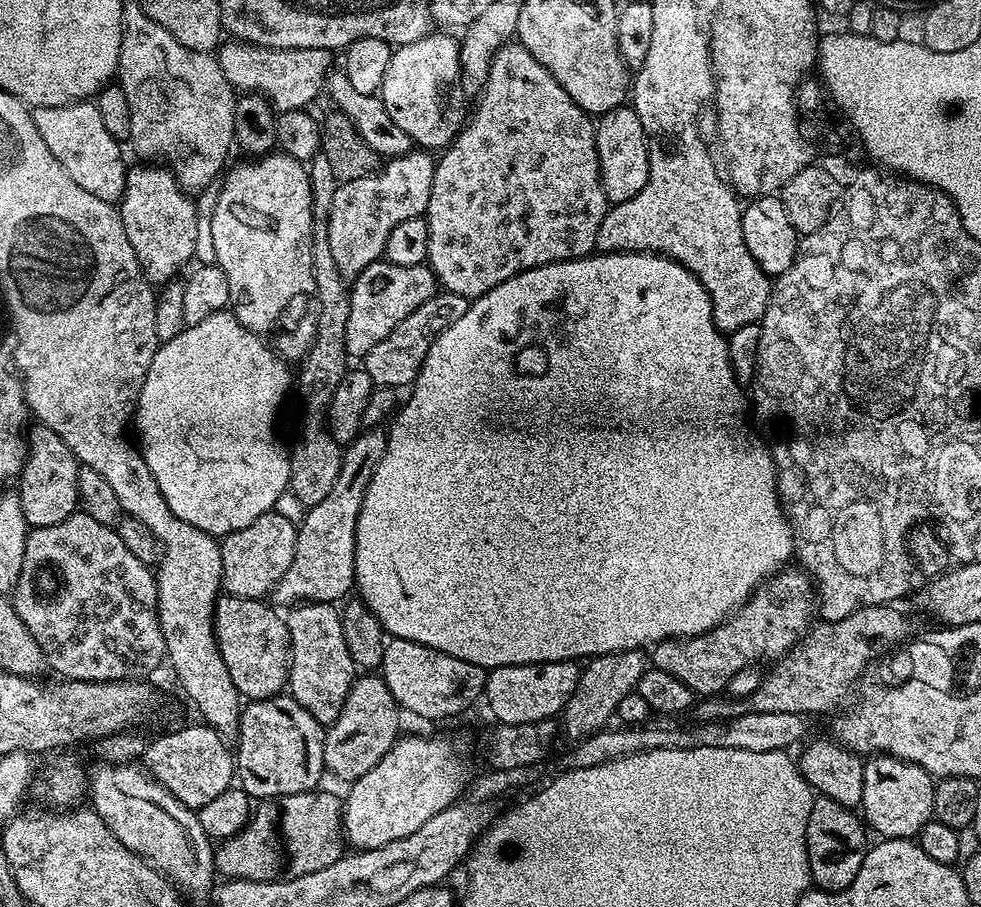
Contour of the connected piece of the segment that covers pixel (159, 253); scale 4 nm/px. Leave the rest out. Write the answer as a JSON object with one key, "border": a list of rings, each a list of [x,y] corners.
{"border":[[[144,166],[148,168],[128,168],[128,184],[124,188],[124,196],[118,201],[118,211],[122,218],[122,226],[126,230],[126,238],[130,238],[130,246],[134,246],[134,254],[138,254],[138,262],[142,266],[144,276],[153,286],[164,286],[175,281],[180,267],[195,257],[194,242],[198,242],[198,214],[196,200],[181,188],[179,182],[164,166]]]}

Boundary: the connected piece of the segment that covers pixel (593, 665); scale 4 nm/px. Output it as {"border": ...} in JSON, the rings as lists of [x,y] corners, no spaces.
{"border":[[[640,650],[591,657],[581,667],[578,686],[563,710],[563,733],[565,730],[572,742],[579,742],[603,729],[609,723],[607,720],[611,721],[615,717],[618,702],[622,702],[622,698],[626,698],[626,694],[636,691],[636,683],[642,678],[645,670],[646,656]]]}

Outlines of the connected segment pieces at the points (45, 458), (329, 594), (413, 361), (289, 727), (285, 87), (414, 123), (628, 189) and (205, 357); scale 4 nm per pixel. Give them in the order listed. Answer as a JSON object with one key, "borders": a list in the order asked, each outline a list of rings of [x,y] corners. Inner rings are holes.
{"borders":[[[[36,426],[30,432],[26,436],[30,447],[18,477],[18,495],[29,529],[45,528],[70,518],[77,511],[80,504],[78,478],[81,463],[70,450],[70,446],[66,446],[64,439],[54,430]]],[[[368,426],[361,431],[360,435],[343,449],[340,458],[340,473],[338,482],[334,482],[334,487],[326,498],[318,506],[307,509],[296,529],[296,550],[294,552],[294,562],[290,564],[290,570],[277,582],[272,589],[271,599],[276,599],[277,605],[288,604],[287,606],[299,606],[302,604],[331,604],[335,605],[336,600],[340,600],[349,591],[353,591],[356,582],[356,563],[354,562],[354,550],[356,549],[356,523],[358,514],[362,510],[362,498],[370,486],[370,478],[382,462],[382,454],[388,449],[388,434],[383,427]]],[[[440,290],[435,296],[426,298],[418,310],[406,314],[406,318],[402,318],[402,322],[398,322],[398,326],[394,326],[394,330],[390,330],[390,334],[378,342],[378,346],[372,347],[362,357],[363,370],[370,374],[373,385],[397,390],[415,385],[416,376],[422,370],[422,362],[426,362],[426,354],[430,354],[430,346],[434,346],[437,338],[466,314],[469,303],[469,297]]],[[[273,698],[270,700],[253,700],[241,711],[240,714],[240,734],[238,743],[234,748],[234,768],[238,773],[239,787],[243,788],[252,798],[275,798],[277,796],[289,796],[290,794],[302,794],[303,792],[313,791],[317,787],[316,784],[320,780],[320,775],[325,775],[326,769],[324,767],[324,733],[325,729],[319,722],[314,719],[311,714],[306,711],[302,705],[295,702],[287,702],[288,704],[279,704],[279,699]]],[[[228,43],[219,49],[218,59],[229,84],[241,93],[258,92],[261,96],[265,96],[277,113],[292,112],[296,108],[307,109],[308,103],[320,91],[322,93],[325,91],[326,81],[334,68],[332,65],[333,53],[326,48],[260,48],[256,44]]],[[[429,34],[424,36],[423,39],[418,42],[410,42],[409,44],[399,45],[399,47],[393,51],[392,57],[390,58],[390,66],[386,70],[386,78],[382,82],[378,95],[380,99],[384,101],[386,114],[390,114],[390,118],[394,118],[394,123],[397,124],[401,130],[406,130],[406,134],[410,137],[410,139],[412,139],[413,145],[419,146],[424,150],[433,150],[432,148],[443,150],[460,135],[460,130],[466,123],[466,112],[464,116],[464,103],[466,103],[466,97],[463,94],[463,88],[458,79],[460,73],[460,44],[458,43],[457,37],[455,40],[452,36],[435,36],[435,34]]],[[[621,106],[599,117],[595,130],[604,196],[609,205],[621,204],[634,198],[634,194],[638,194],[638,190],[646,186],[648,146],[644,138],[644,127],[642,122],[638,122],[638,114],[631,106]]],[[[225,310],[222,312],[215,312],[214,314],[210,314],[210,318],[206,318],[206,322],[198,322],[197,324],[190,324],[184,327],[182,330],[182,334],[178,334],[174,338],[170,338],[169,340],[163,341],[160,347],[156,349],[156,353],[154,354],[154,362],[150,362],[150,370],[146,374],[146,382],[142,386],[142,390],[140,391],[140,402],[136,405],[136,415],[134,417],[135,427],[138,429],[140,427],[140,440],[138,436],[138,447],[141,452],[144,454],[144,461],[146,462],[146,466],[150,466],[150,474],[154,474],[154,482],[158,482],[158,490],[162,490],[162,498],[166,498],[166,502],[170,506],[170,510],[176,515],[176,517],[182,522],[186,522],[190,526],[194,526],[198,530],[202,530],[207,534],[207,536],[214,536],[217,538],[223,538],[228,536],[232,532],[237,532],[238,530],[242,530],[246,526],[250,526],[250,522],[254,522],[254,518],[258,518],[262,514],[266,514],[267,512],[273,511],[275,506],[275,502],[278,500],[279,496],[286,491],[288,488],[288,479],[290,478],[290,466],[288,465],[289,453],[287,451],[284,452],[280,449],[280,444],[276,441],[276,436],[272,433],[272,423],[276,420],[276,411],[280,408],[280,403],[284,400],[284,395],[288,392],[288,383],[293,383],[294,376],[288,373],[288,368],[284,363],[286,363],[285,357],[281,355],[279,351],[275,347],[272,348],[267,344],[265,337],[263,335],[257,334],[255,332],[251,332],[249,328],[237,322],[235,315],[231,311]]]]}

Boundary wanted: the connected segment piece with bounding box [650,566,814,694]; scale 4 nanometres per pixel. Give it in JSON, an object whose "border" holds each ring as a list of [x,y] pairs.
{"border":[[[788,566],[779,574],[773,575],[764,581],[759,588],[753,591],[745,604],[741,604],[723,624],[717,628],[711,628],[703,636],[690,636],[687,638],[673,638],[663,640],[655,645],[650,652],[650,660],[655,667],[661,668],[663,672],[674,674],[681,682],[691,688],[696,694],[720,694],[728,687],[728,683],[743,668],[749,667],[759,656],[772,656],[779,658],[785,652],[789,652],[793,646],[800,643],[809,631],[808,615],[813,615],[814,604],[808,601],[808,584],[810,580],[803,571]]]}

